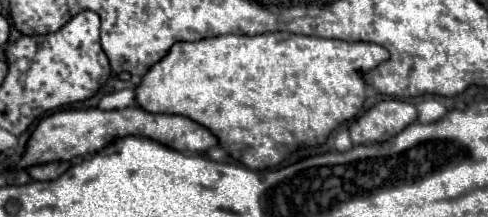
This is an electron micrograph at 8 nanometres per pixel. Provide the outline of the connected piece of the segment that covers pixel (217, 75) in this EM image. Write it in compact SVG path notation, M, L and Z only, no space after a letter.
M270 32L270 34L260 34L260 36L236 36L236 34L226 34L226 36L212 36L212 38L204 38L198 42L176 42L162 60L158 60L144 76L142 82L136 86L134 94L136 94L136 104L150 112L150 114L180 114L186 116L194 122L198 122L200 126L208 128L216 138L218 144L226 150L226 154L234 160L240 160L246 168L250 170L266 170L266 168L274 168L278 166L294 148L298 146L310 146L310 144L320 144L326 140L326 136L342 122L352 120L358 110L362 108L364 102L364 80L360 78L358 72L362 70L372 70L374 66L378 66L380 62L384 62L388 58L388 52L378 46L378 44L370 44L370 42L346 42L346 40L332 40L332 38L316 38L316 36L300 36L300 34L292 34L292 32Z

